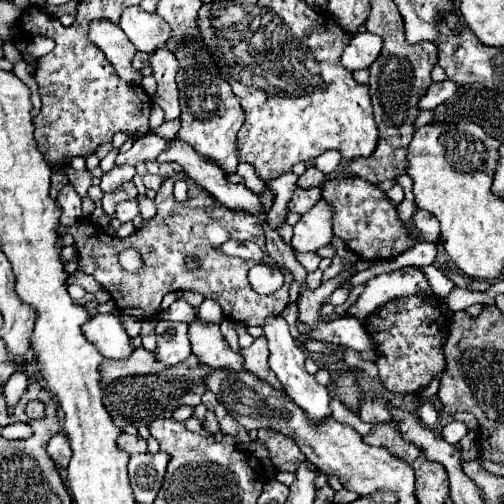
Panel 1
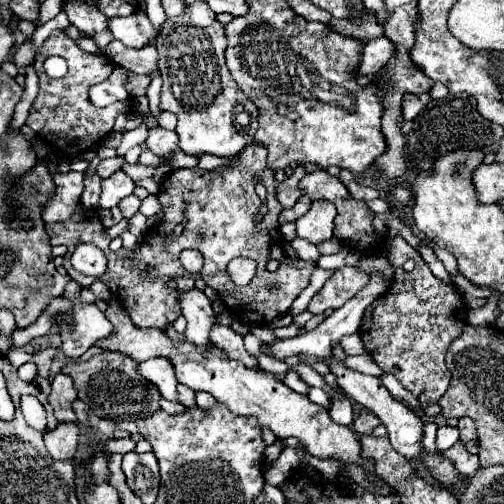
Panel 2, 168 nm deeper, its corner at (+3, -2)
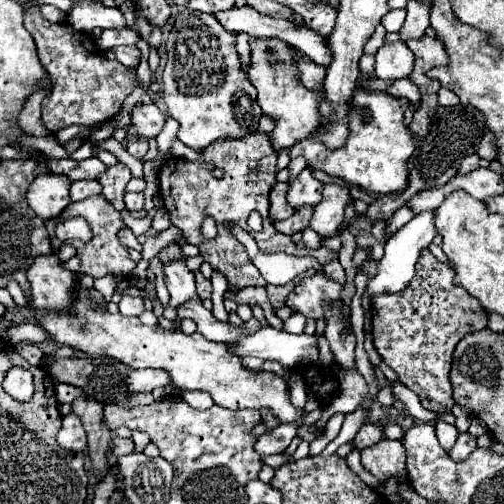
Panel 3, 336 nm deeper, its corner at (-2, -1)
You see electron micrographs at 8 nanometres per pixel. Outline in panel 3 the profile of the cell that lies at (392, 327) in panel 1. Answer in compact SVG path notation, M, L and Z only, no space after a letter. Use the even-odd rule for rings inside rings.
M423 250L409 286L397 294L375 296L371 314L373 342L385 364L419 396L423 408L451 412L455 404L449 382L453 350L465 334L483 330L489 324L489 314L477 298L461 290L461 286L453 286L453 270L439 262L429 250Z

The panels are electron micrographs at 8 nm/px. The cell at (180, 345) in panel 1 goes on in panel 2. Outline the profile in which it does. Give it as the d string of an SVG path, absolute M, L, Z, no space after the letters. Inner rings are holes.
M154 357L148 361L140 363L140 375L154 383L158 391L162 393L164 399L178 403L178 391L176 391L176 375L174 375L174 365L166 357Z

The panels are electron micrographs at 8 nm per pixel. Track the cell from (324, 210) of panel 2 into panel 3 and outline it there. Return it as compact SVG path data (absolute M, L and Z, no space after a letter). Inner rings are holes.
M325 184L323 200L315 206L315 214L313 214L313 220L309 226L323 238L335 236L343 222L345 208L351 200L353 200L353 196L349 192L349 186Z

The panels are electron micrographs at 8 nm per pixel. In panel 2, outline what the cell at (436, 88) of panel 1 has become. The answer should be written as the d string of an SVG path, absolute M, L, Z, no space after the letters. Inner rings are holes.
M422 93L422 95L406 95L404 97L404 107L402 107L402 115L404 119L414 119L430 101L430 93Z

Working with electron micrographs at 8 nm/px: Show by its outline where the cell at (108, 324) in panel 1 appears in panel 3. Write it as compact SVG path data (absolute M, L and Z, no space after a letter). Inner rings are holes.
M55 252L39 254L27 270L27 280L31 284L33 308L67 310L71 306L71 286L75 282L75 274L63 268Z

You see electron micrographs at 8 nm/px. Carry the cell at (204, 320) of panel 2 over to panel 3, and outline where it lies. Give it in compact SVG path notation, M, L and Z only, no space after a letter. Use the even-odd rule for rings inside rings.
M171 260L163 264L163 276L165 276L165 284L167 290L171 294L169 306L165 308L163 316L169 318L169 312L177 312L177 306L187 302L189 298L195 298L195 278L189 272L185 260Z

